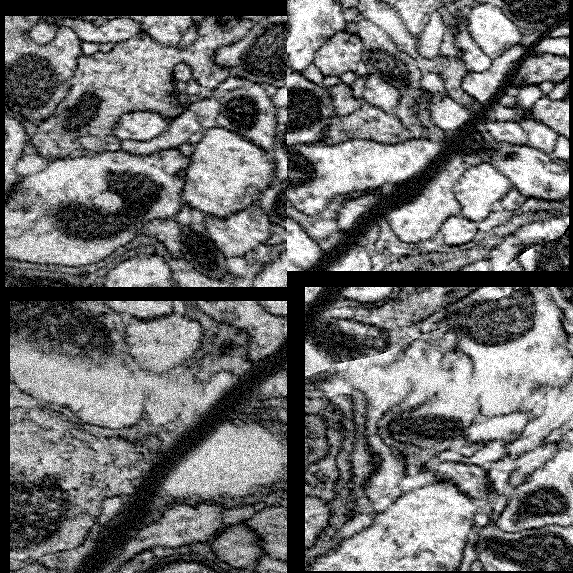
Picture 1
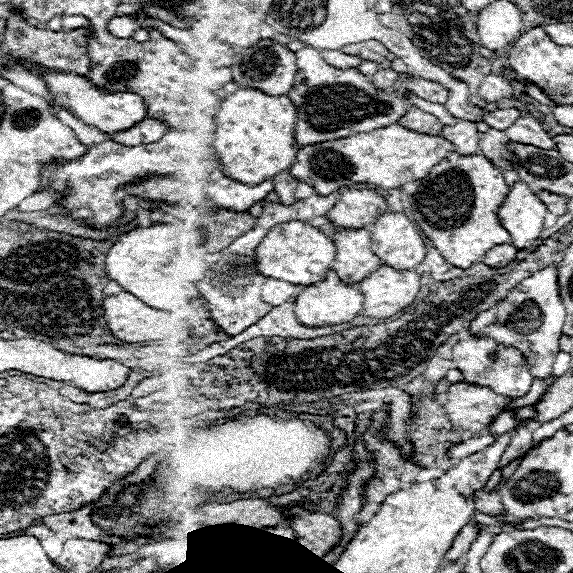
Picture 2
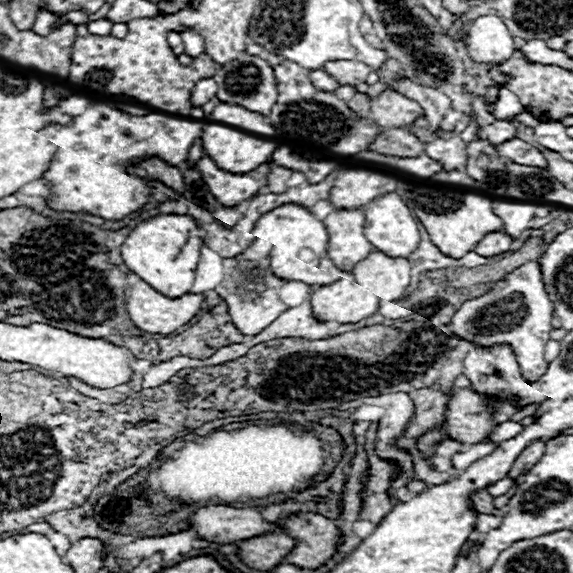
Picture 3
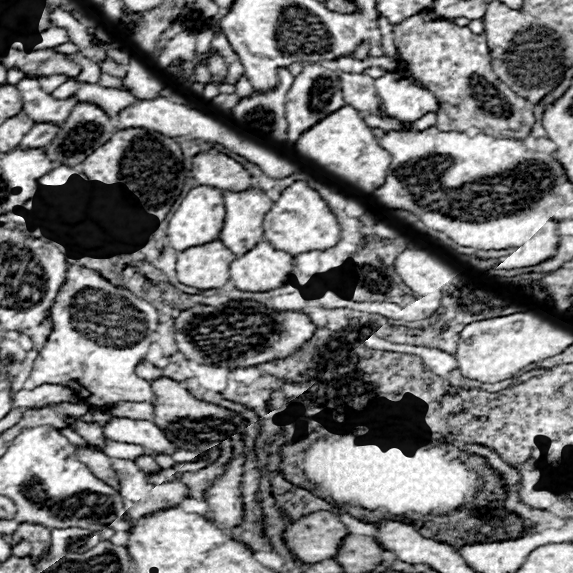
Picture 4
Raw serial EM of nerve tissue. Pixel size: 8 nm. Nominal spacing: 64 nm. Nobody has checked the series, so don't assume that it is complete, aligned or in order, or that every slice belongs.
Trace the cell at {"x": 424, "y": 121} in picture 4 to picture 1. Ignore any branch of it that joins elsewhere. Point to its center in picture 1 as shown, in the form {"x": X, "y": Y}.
{"x": 201, "y": 116}

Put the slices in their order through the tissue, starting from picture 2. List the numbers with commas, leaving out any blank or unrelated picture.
2, 3, 1, 4

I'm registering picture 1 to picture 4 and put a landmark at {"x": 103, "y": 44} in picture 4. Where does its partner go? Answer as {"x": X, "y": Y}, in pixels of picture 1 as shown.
{"x": 481, "y": 76}

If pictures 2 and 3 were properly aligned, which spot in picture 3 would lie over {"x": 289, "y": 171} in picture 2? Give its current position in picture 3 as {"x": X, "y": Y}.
{"x": 282, "y": 157}

